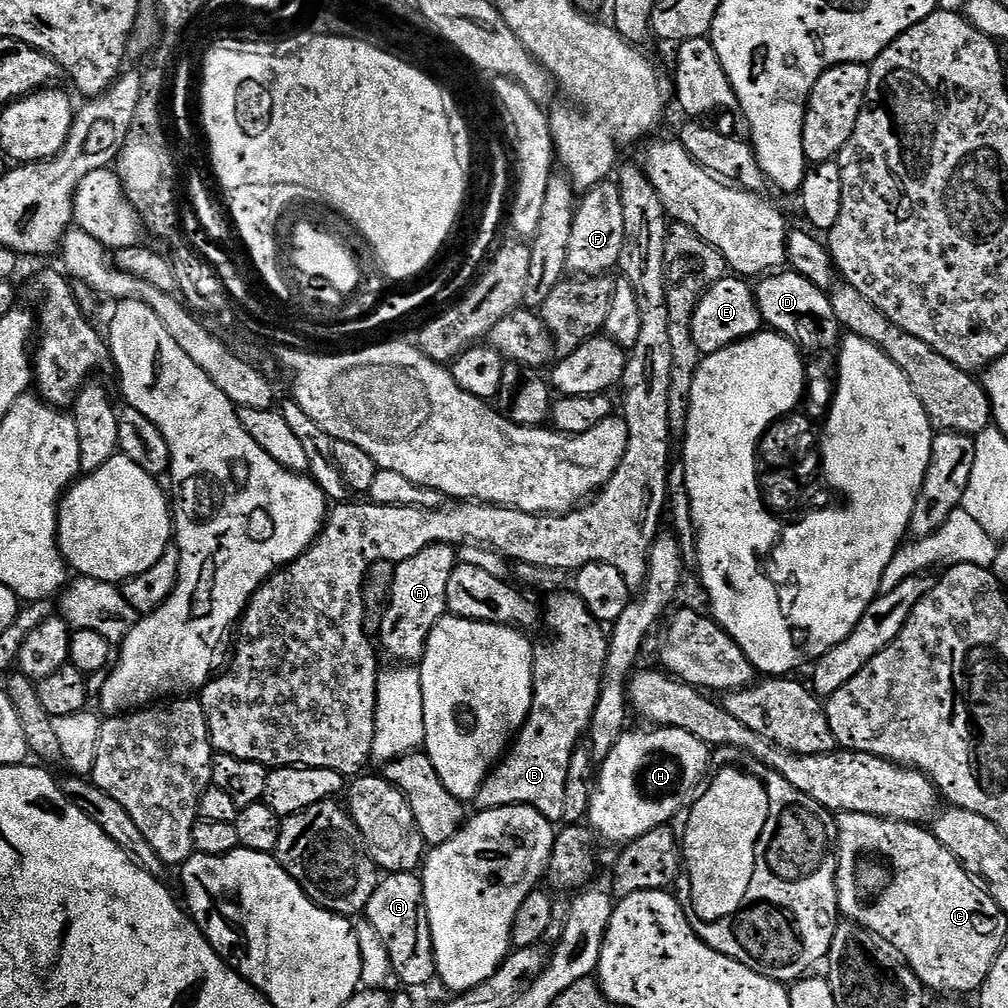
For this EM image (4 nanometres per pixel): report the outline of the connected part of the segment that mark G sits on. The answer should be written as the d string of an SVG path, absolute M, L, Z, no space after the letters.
M393 872L377 884L366 909L366 919L378 930L389 951L391 971L405 989L417 990L437 979L430 922L424 905L424 882L416 872Z

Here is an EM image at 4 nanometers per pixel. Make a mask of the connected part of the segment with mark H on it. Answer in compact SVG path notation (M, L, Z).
M659 726L648 730L652 732L632 731L625 731L624 737L616 743L614 750L599 765L586 817L591 831L599 839L601 836L612 844L620 844L619 846L631 844L633 840L645 836L650 830L671 825L673 823L671 820L680 811L681 813L685 811L686 805L693 799L694 793L701 787L702 781L710 772L709 745L694 738L694 734L686 730Z

